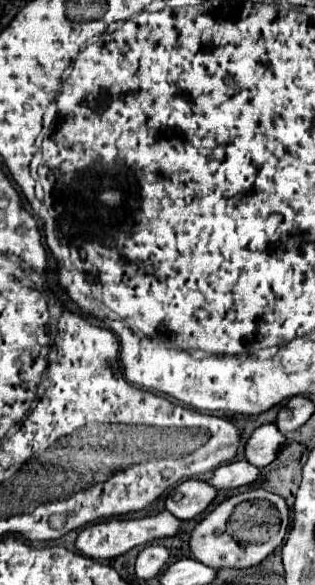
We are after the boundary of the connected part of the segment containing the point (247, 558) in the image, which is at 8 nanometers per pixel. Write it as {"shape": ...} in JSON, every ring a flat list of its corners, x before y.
{"shape":[[264,489,234,495,210,511,190,533,192,557,212,569,248,569,264,561,284,539,290,513,280,495]]}

